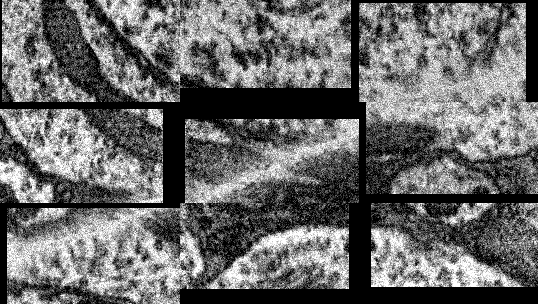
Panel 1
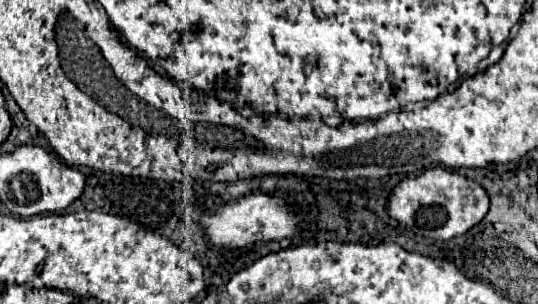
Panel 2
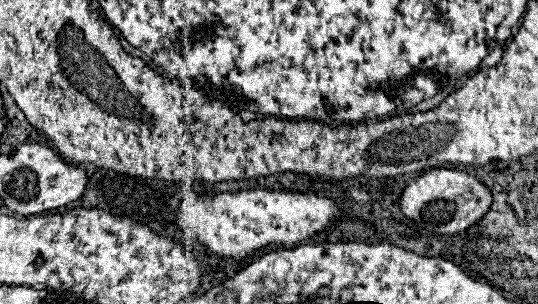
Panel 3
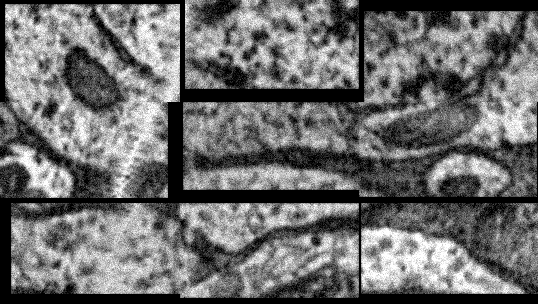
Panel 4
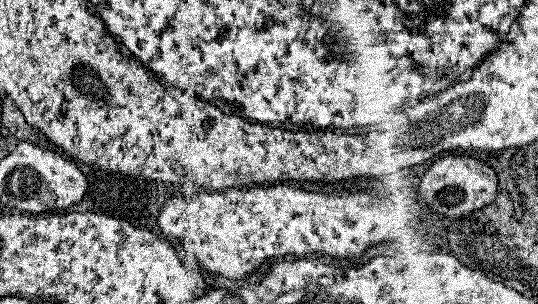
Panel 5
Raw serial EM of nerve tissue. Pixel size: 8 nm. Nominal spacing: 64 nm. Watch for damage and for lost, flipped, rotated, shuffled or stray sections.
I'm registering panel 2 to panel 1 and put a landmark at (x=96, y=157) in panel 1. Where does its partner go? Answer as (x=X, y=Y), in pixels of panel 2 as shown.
(x=120, y=145)

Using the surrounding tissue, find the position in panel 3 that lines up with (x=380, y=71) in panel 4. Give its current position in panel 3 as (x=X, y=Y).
(x=373, y=69)

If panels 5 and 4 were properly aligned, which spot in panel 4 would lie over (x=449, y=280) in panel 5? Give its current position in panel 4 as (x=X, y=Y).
(x=453, y=268)

